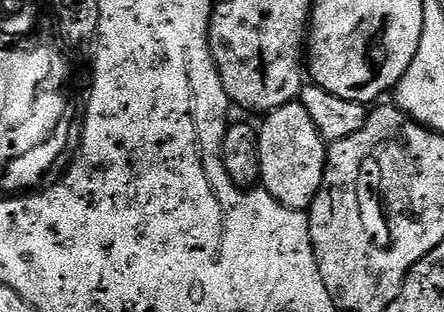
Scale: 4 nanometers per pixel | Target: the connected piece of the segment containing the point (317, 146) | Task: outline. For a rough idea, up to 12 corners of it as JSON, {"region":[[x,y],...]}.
{"region":[[300,100],[259,125],[260,184],[308,210],[327,152]]}

